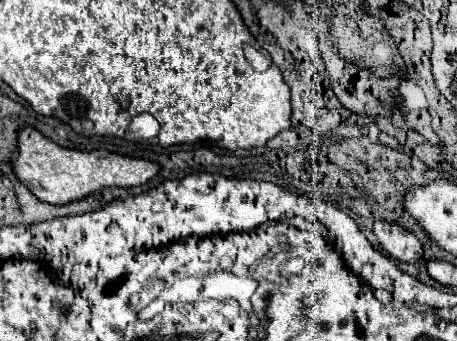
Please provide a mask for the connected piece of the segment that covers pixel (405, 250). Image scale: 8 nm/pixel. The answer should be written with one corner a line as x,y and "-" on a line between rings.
376,221
374,225
374,235
380,241
380,245
400,263
416,265
424,257
422,243
404,227
396,223
386,223
386,221

